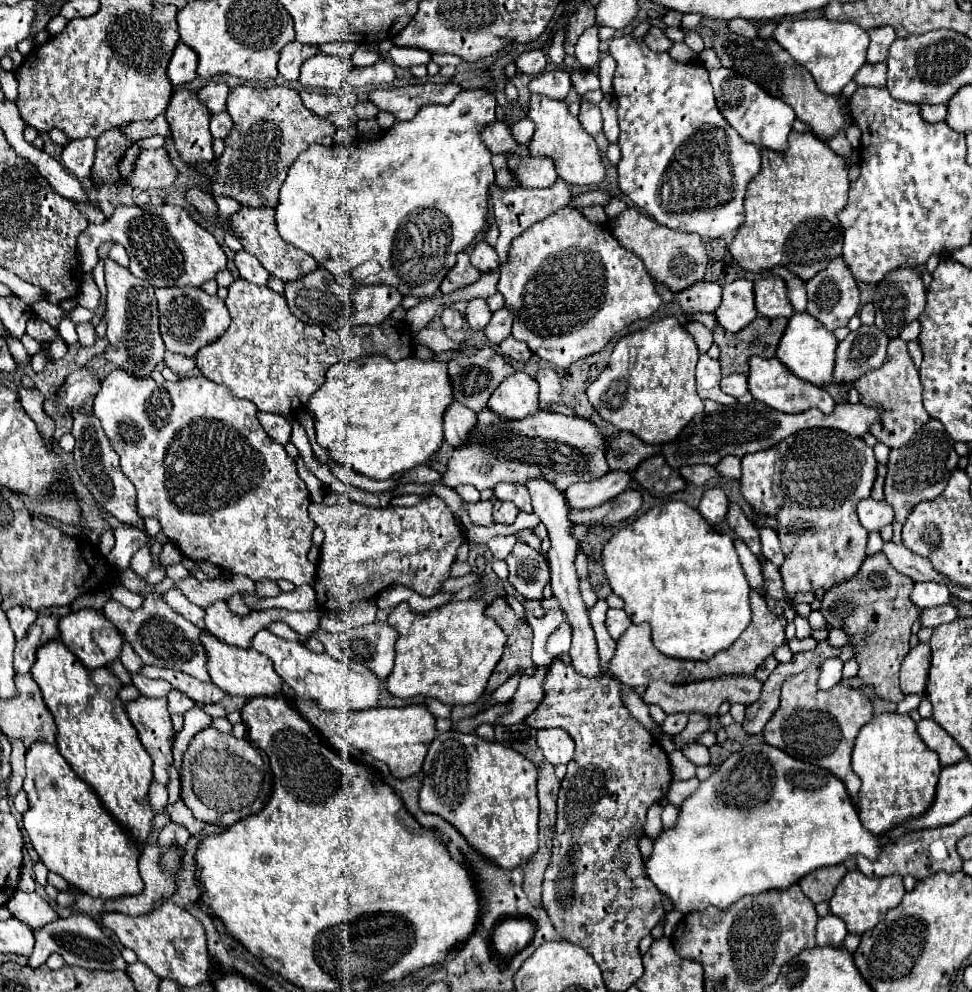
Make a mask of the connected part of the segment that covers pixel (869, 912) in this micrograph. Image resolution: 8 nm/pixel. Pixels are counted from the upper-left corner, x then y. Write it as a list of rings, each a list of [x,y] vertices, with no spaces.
[[[848,871],[830,899],[830,911],[846,923],[848,933],[862,935],[864,931],[874,929],[874,925],[878,925],[878,921],[882,921],[882,917],[902,901],[902,895],[904,895],[904,885],[900,875],[870,879],[860,871]]]

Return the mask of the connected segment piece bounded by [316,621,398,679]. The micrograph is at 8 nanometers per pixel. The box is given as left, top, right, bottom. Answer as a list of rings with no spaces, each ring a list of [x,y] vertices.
[[[368,623],[362,627],[354,627],[346,633],[338,633],[338,635],[330,635],[330,633],[318,633],[316,639],[326,647],[326,653],[334,659],[352,659],[356,663],[366,665],[372,673],[376,673],[380,679],[386,679],[392,671],[394,665],[394,657],[396,657],[396,639],[398,639],[398,631],[394,631],[388,623]]]

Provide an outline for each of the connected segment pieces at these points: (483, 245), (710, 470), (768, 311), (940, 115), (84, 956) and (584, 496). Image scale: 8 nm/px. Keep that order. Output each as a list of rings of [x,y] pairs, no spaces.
[[[486,241],[476,243],[476,247],[470,253],[470,261],[476,269],[480,269],[482,273],[492,271],[498,267],[498,255],[494,251],[494,247],[490,247]]]
[[[686,465],[686,467],[680,467],[680,473],[686,481],[694,485],[702,485],[710,477],[716,477],[716,469],[712,465]]]
[[[766,277],[754,283],[756,309],[764,317],[786,317],[794,315],[792,303],[786,293],[786,281],[782,277]]]
[[[922,105],[922,115],[930,121],[930,123],[938,123],[938,121],[944,121],[946,119],[946,105]]]
[[[74,913],[68,919],[58,919],[54,923],[48,923],[44,927],[32,929],[36,935],[36,945],[34,953],[30,955],[28,965],[30,967],[40,967],[46,963],[50,953],[60,953],[68,965],[78,965],[78,967],[88,967],[88,969],[102,969],[102,971],[116,971],[116,969],[126,969],[126,961],[120,955],[120,949],[114,945],[112,939],[108,939],[100,925],[94,923],[88,915]]]
[[[610,471],[598,481],[570,485],[570,489],[566,489],[564,495],[570,509],[592,509],[622,493],[628,487],[630,479],[630,471]]]

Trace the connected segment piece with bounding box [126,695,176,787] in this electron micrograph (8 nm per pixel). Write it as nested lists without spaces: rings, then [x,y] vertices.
[[[142,695],[136,701],[126,703],[126,711],[140,735],[144,749],[154,761],[154,783],[162,783],[168,787],[168,767],[172,765],[172,745],[176,737],[168,713],[168,699],[152,699]]]

